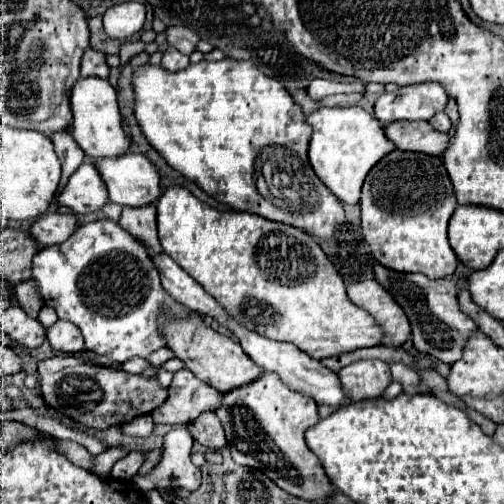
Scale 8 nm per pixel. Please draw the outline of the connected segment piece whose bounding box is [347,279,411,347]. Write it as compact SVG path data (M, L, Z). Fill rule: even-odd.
M375 279L353 283L347 287L347 293L355 305L369 311L385 329L385 347L401 347L411 337L411 327L405 311Z

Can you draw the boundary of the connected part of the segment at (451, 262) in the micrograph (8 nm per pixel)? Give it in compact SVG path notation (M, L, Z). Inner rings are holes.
M391 151L385 155L367 175L361 193L361 231L371 255L377 263L399 273L423 273L429 279L441 279L455 273L457 255L447 241L447 223L457 207L451 179L439 157L413 153L413 151Z

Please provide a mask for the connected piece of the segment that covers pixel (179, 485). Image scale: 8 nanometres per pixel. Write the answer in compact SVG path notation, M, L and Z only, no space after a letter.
M177 427L167 433L163 457L149 475L135 475L133 485L147 493L151 489L187 489L197 491L201 485L201 471L191 463L193 435L187 427Z

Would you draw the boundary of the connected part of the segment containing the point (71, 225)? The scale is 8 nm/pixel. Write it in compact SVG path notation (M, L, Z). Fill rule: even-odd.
M45 213L31 225L31 235L39 245L63 243L73 231L77 231L79 221L75 213Z

